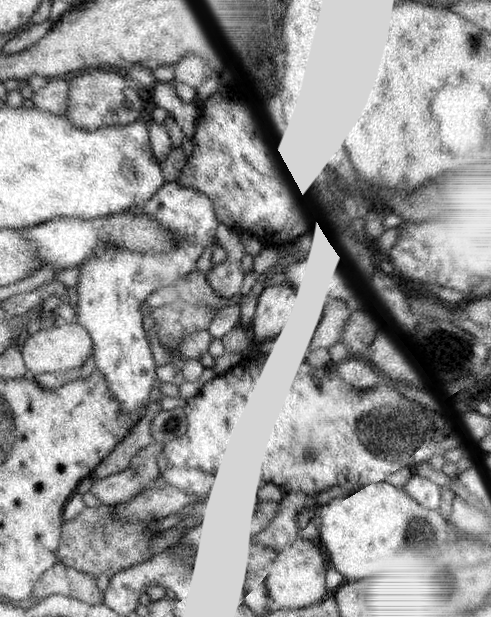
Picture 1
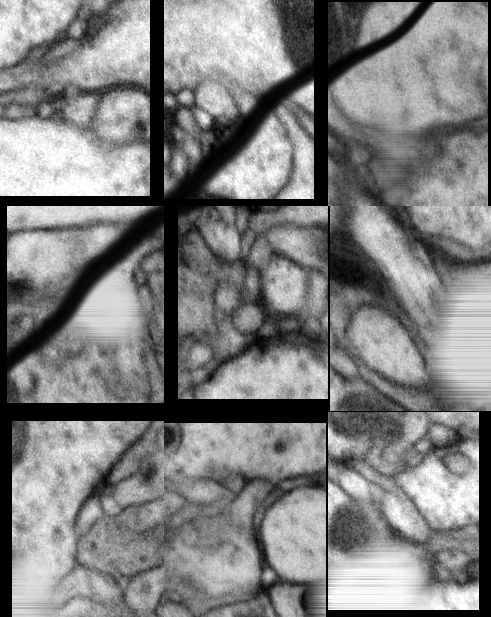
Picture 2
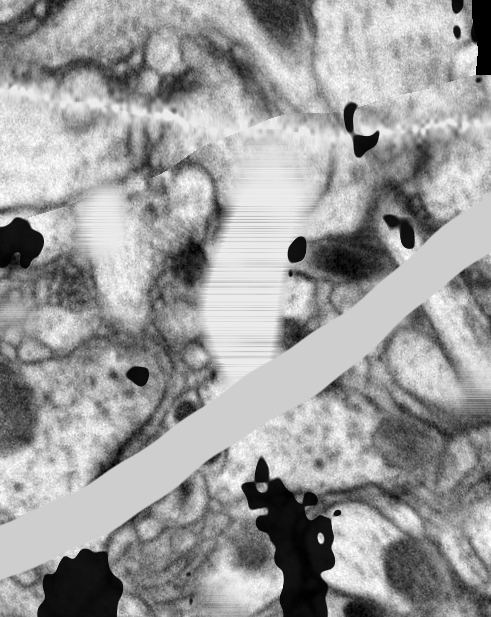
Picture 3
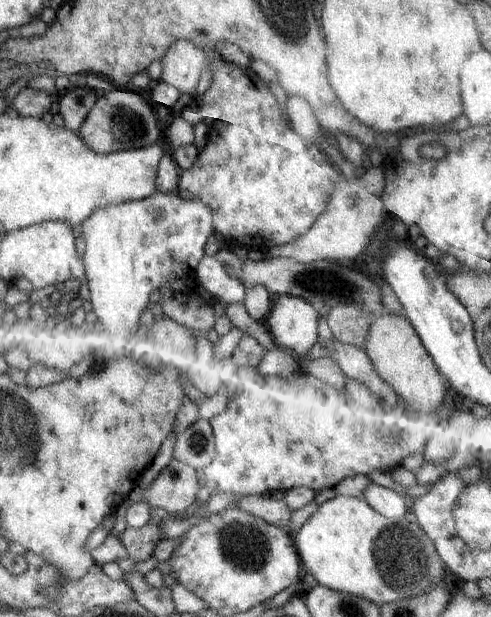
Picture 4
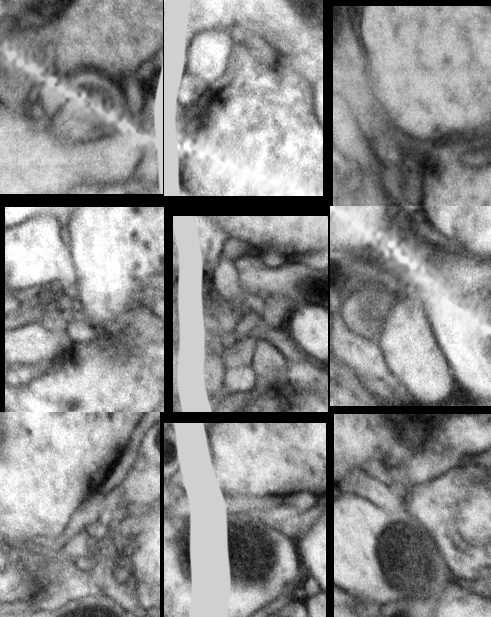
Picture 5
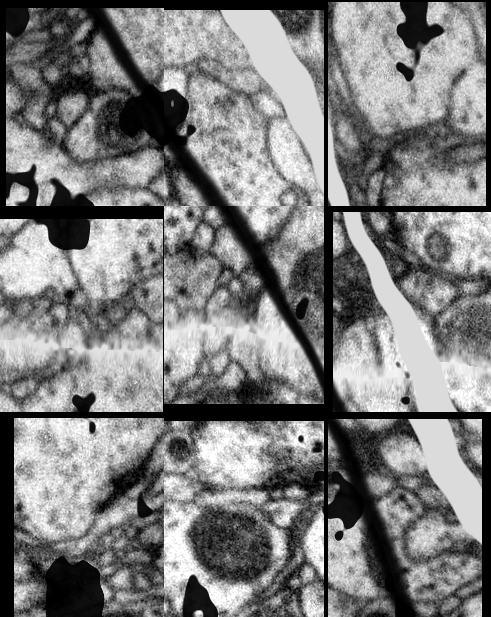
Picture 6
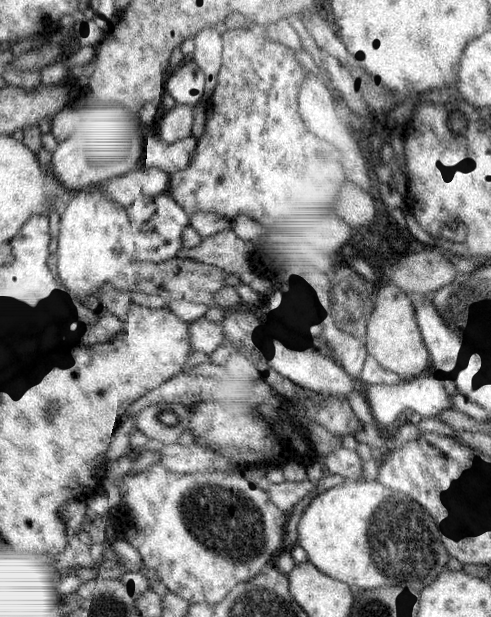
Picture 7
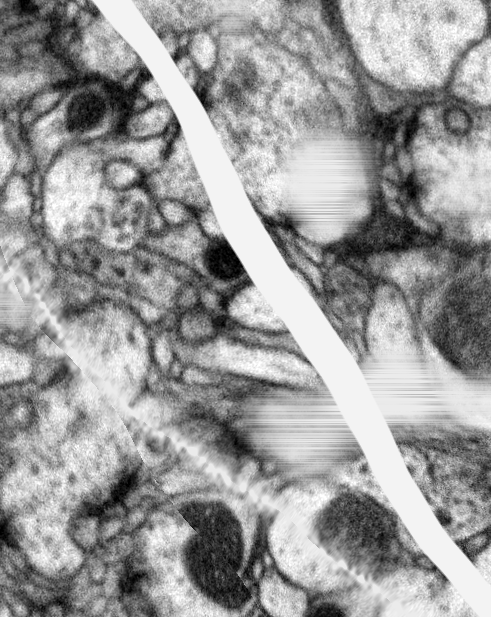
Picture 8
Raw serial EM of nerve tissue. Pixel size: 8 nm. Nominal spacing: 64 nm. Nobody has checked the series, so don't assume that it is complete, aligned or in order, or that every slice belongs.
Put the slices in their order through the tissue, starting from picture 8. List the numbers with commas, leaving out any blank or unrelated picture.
8, 7, 6, 5, 4, 3, 2, 1

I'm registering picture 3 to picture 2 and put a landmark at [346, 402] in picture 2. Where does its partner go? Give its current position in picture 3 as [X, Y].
[379, 429]

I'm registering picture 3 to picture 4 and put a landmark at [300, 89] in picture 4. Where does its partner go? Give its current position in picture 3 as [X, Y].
[288, 78]

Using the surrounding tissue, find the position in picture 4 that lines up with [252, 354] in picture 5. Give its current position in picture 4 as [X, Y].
[233, 347]

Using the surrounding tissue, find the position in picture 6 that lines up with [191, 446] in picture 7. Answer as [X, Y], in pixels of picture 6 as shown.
[198, 476]

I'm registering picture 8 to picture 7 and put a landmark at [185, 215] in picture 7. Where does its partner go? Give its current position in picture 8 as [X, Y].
[155, 203]

